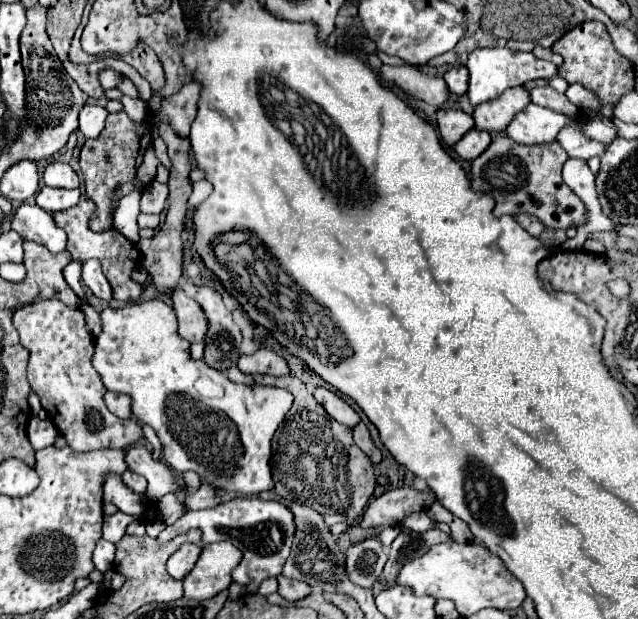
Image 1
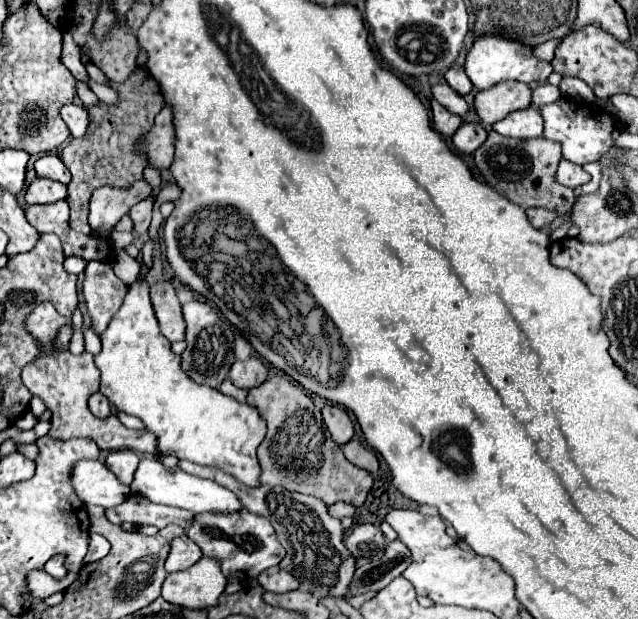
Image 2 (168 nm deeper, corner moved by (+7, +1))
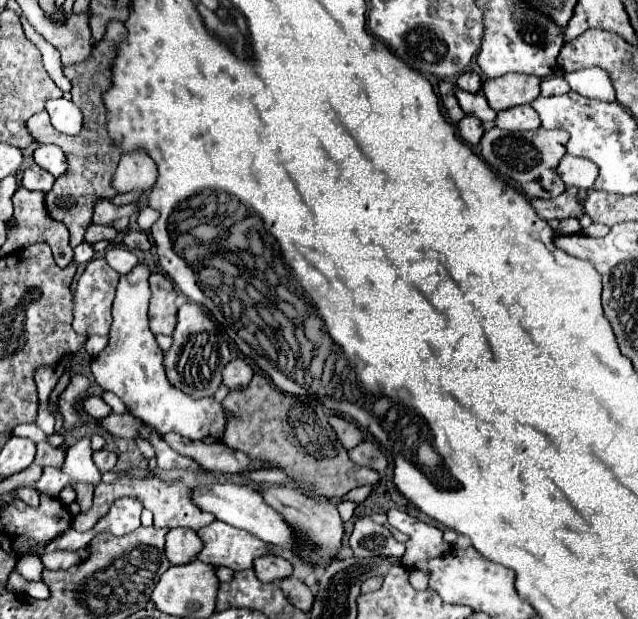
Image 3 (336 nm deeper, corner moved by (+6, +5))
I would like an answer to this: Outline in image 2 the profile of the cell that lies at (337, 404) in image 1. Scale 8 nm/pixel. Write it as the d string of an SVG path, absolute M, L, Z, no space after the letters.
M324 405L322 417L332 433L332 439L338 445L346 445L354 437L354 425L352 425L348 413L340 405Z

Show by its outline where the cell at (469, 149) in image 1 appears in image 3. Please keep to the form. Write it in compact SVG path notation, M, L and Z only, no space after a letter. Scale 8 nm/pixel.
M465 115L465 117L457 123L457 127L459 127L459 135L461 135L463 141L467 141L469 145L477 145L479 139L483 137L483 123L481 123L477 117L473 117L473 115Z

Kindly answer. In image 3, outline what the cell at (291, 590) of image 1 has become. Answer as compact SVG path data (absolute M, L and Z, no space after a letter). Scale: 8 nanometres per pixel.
M265 555L265 557L257 557L257 561L253 561L253 571L259 581L277 583L277 581L289 577L293 573L293 567L289 561L285 561L281 557Z

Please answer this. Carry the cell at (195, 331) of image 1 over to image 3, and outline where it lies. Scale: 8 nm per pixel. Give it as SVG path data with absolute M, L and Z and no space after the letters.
M155 273L149 277L151 287L151 303L149 303L149 327L153 333L171 335L177 323L177 291L173 283L161 275Z

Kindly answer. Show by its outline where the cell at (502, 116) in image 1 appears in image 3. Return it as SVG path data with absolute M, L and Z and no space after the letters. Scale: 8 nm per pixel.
M509 73L499 79L487 79L483 83L483 95L487 97L491 109L505 111L515 105L531 103L539 97L541 79L535 75Z

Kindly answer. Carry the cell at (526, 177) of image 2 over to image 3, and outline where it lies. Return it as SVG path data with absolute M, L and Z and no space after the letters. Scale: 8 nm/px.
M493 127L481 137L481 157L489 163L489 167L495 173L517 183L529 199L537 199L537 197L551 199L565 191L565 185L561 177L557 175L557 165L561 157L565 155L567 141L569 141L569 133L565 133L563 129L549 131L549 129L539 127L535 131L511 133L511 131Z

